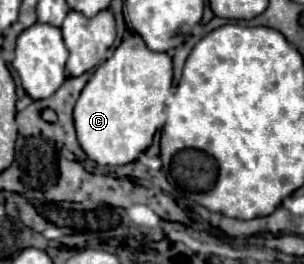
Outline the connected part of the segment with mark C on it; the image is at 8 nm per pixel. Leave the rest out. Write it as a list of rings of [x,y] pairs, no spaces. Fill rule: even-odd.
[[[136,32],[126,34],[114,54],[90,76],[76,102],[74,124],[84,152],[98,164],[120,166],[134,162],[162,126],[164,100],[170,88],[172,58],[166,52],[150,50]]]

